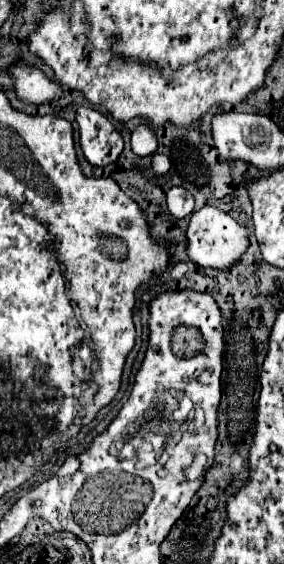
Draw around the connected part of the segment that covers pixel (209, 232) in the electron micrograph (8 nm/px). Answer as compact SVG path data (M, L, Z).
M210 206L206 210L198 210L192 220L190 220L190 228L186 230L186 254L190 258L190 262L204 266L204 268L232 268L232 264L236 264L240 260L240 256L247 250L250 242L248 232L244 226L240 226L234 218L230 218L226 212Z

